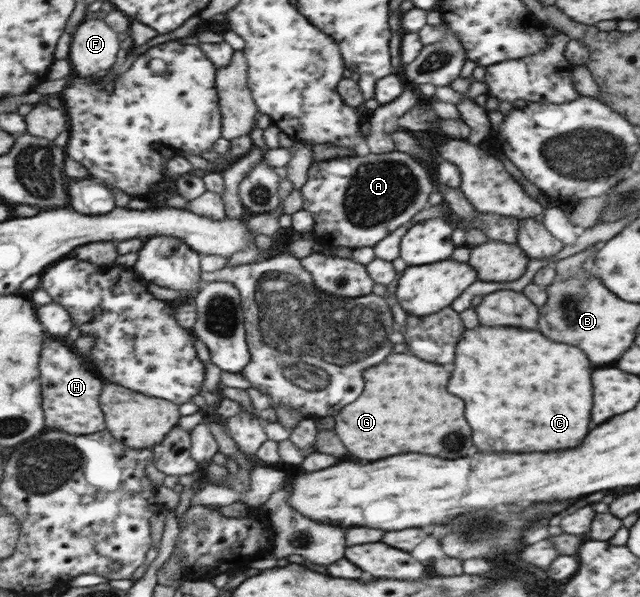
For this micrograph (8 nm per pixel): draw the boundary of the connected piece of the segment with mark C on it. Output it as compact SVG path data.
M476 327L466 331L466 337L458 341L458 361L454 361L450 393L466 401L466 421L470 421L470 429L474 429L474 447L478 451L548 453L572 449L586 437L592 407L590 371L592 365L580 349L548 341L538 331L522 331L514 327Z

